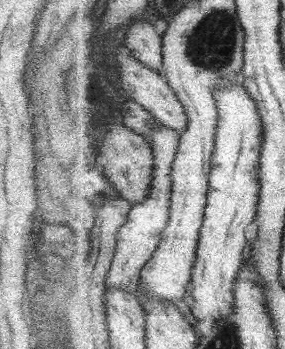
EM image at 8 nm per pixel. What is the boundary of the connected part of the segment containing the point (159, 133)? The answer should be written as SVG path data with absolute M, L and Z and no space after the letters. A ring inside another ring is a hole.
M159 124L152 130L150 141L154 148L154 171L151 192L146 201L132 205L127 222L119 229L116 253L106 280L106 292L113 287L137 293L140 288L141 273L145 265L153 258L162 239L162 232L170 219L172 201L172 172L180 145L179 131L165 124Z

